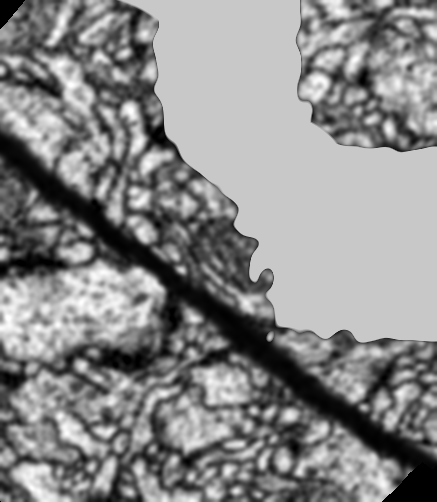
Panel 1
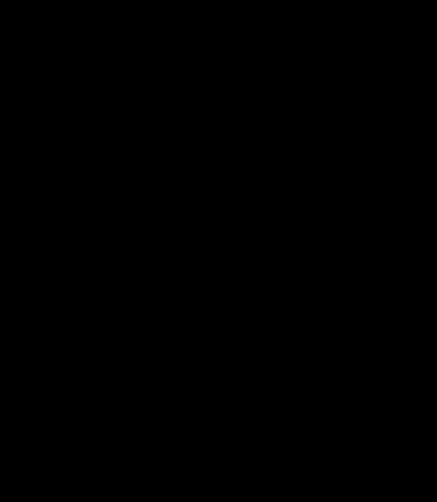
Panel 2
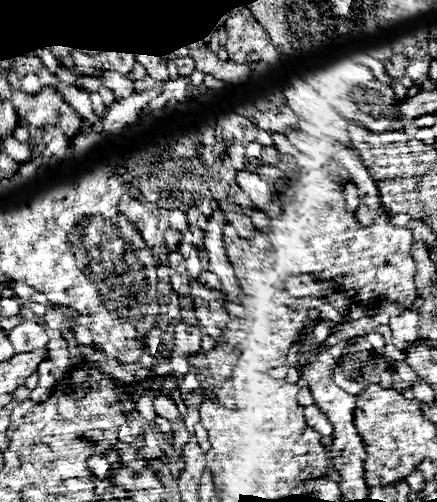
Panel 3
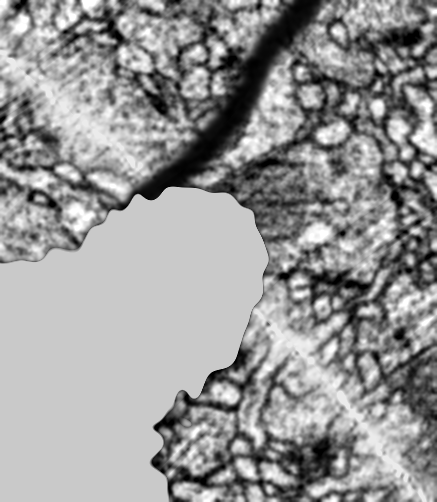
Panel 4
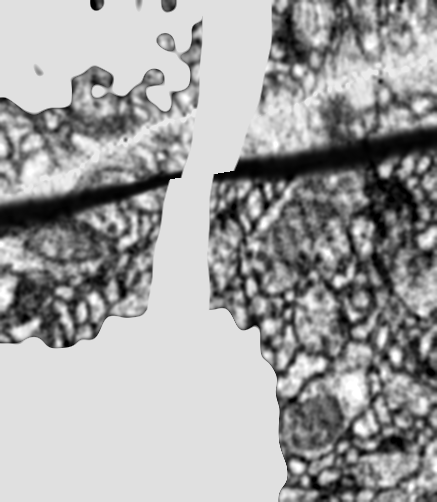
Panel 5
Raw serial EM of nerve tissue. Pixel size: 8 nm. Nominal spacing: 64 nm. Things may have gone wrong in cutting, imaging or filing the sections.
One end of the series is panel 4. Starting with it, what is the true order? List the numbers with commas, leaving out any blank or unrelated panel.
4, 1, 3, 5

